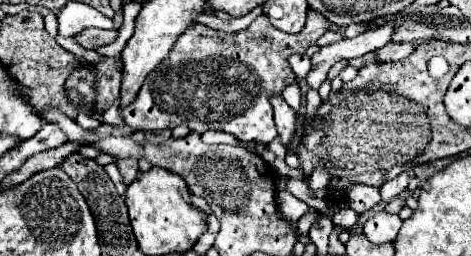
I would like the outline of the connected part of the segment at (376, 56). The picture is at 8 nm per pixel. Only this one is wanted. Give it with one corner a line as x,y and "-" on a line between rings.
390,42
386,44
382,50
374,50
370,54
364,54
360,58
352,58
352,60
346,60
350,66
354,68
362,68
364,64
370,64
370,62
396,62
396,60
402,60
406,58
408,54
412,54
414,46
412,44
398,44
398,42

